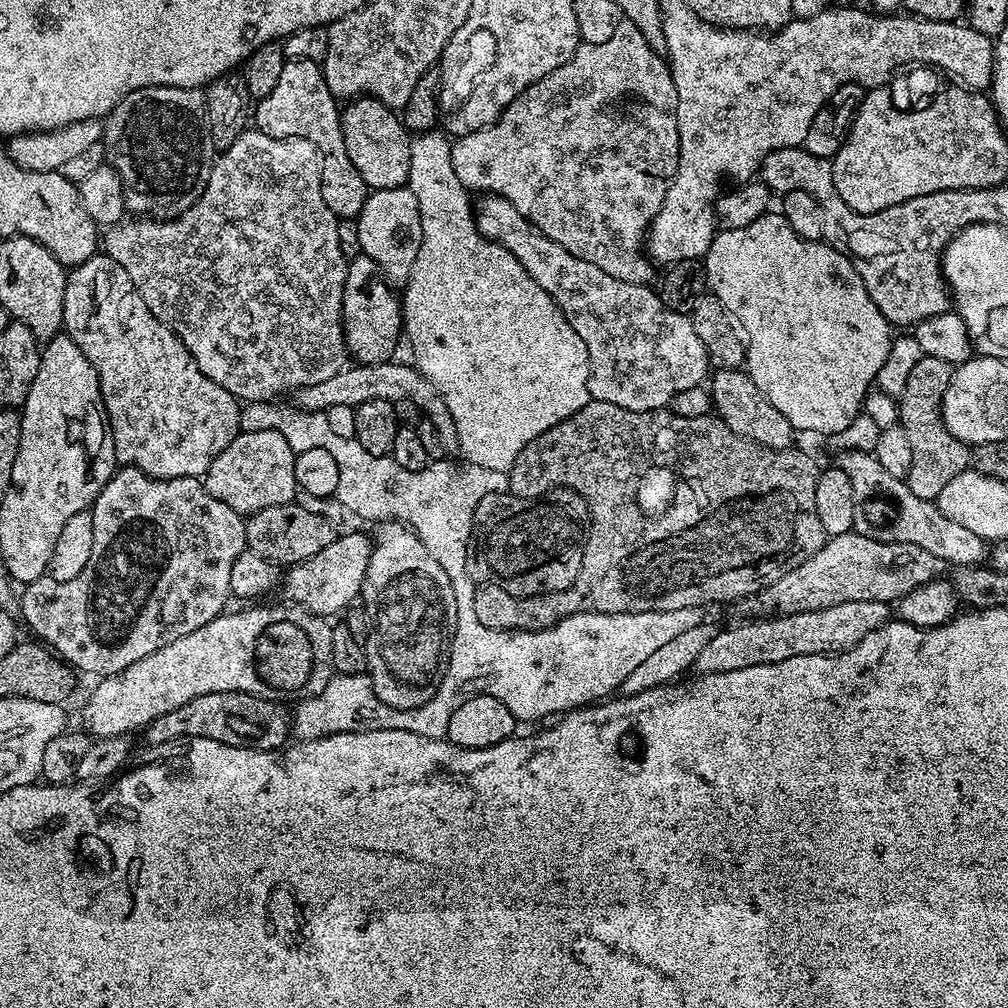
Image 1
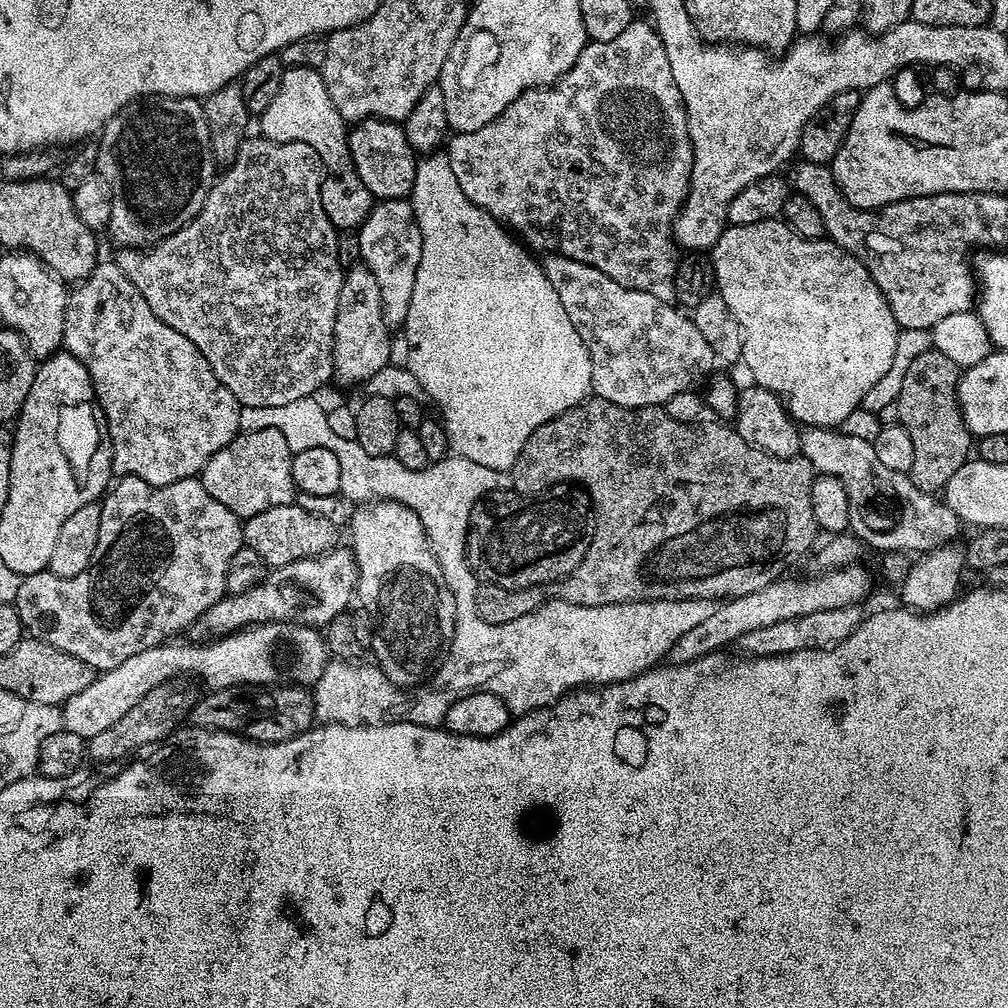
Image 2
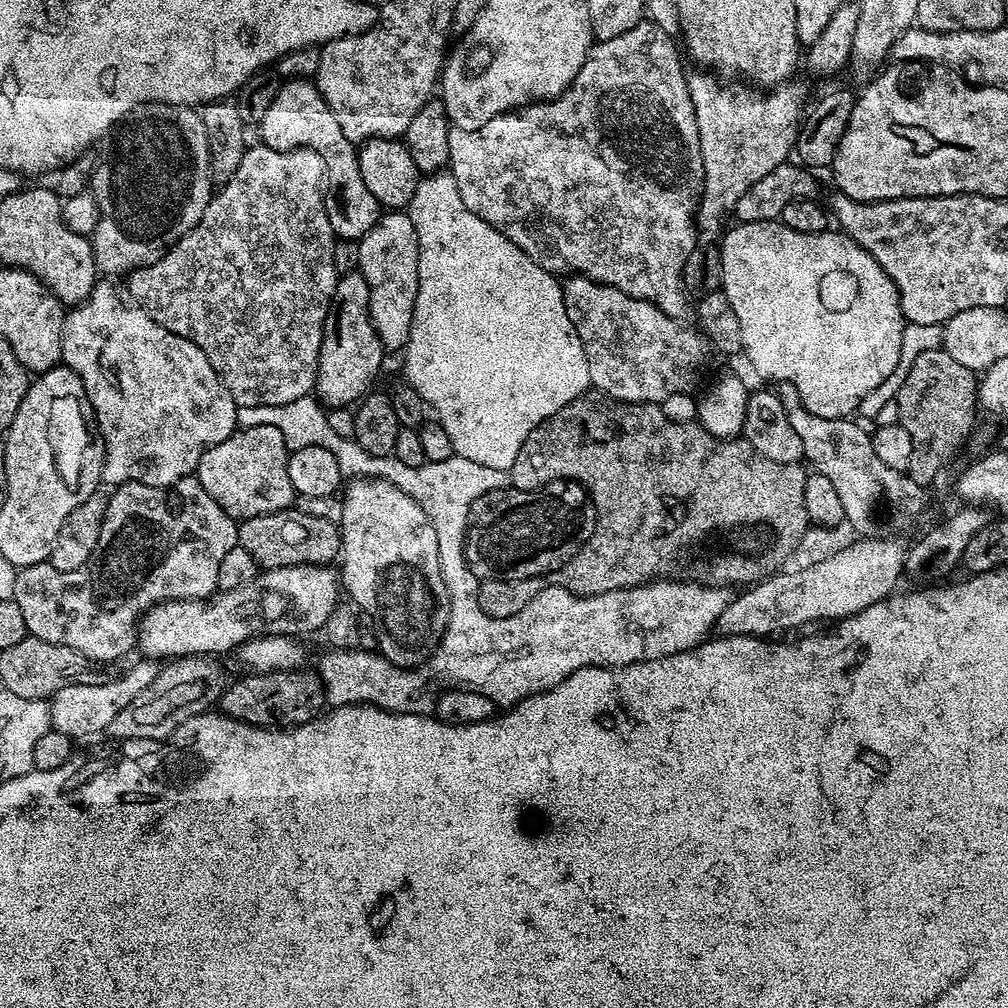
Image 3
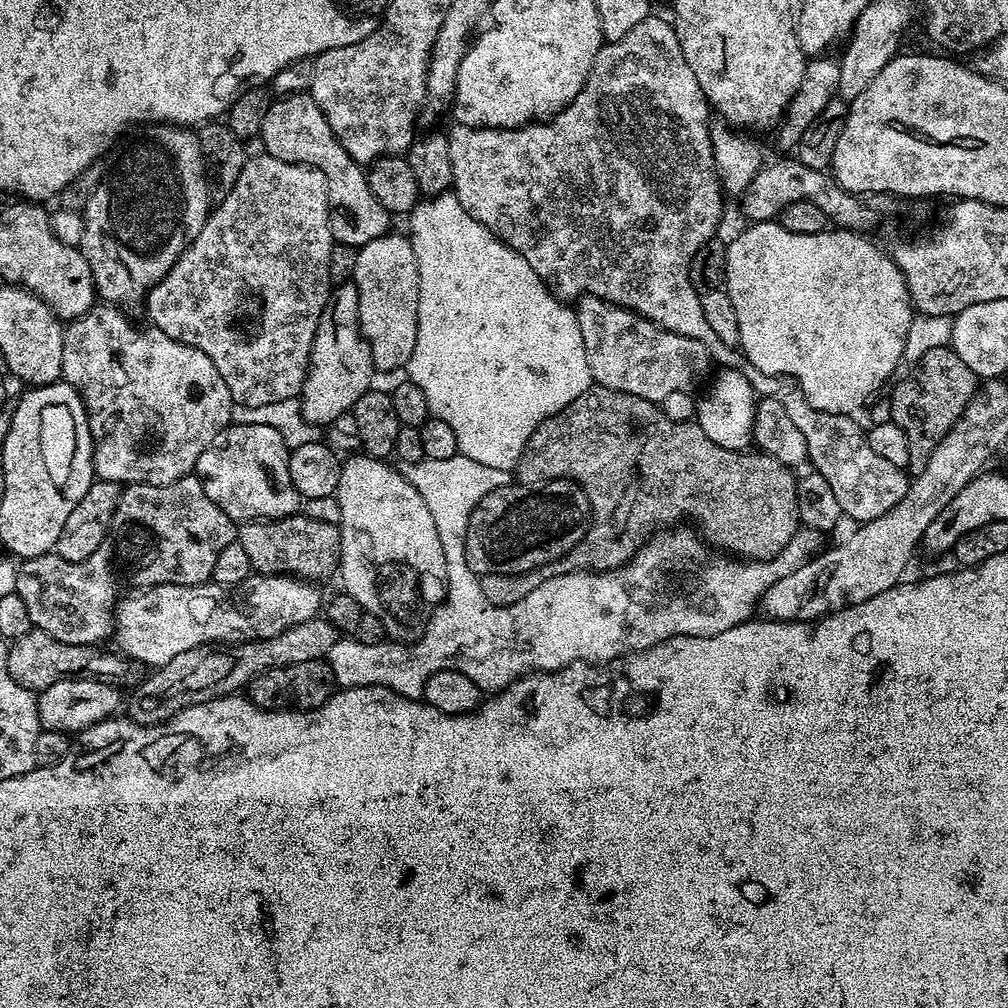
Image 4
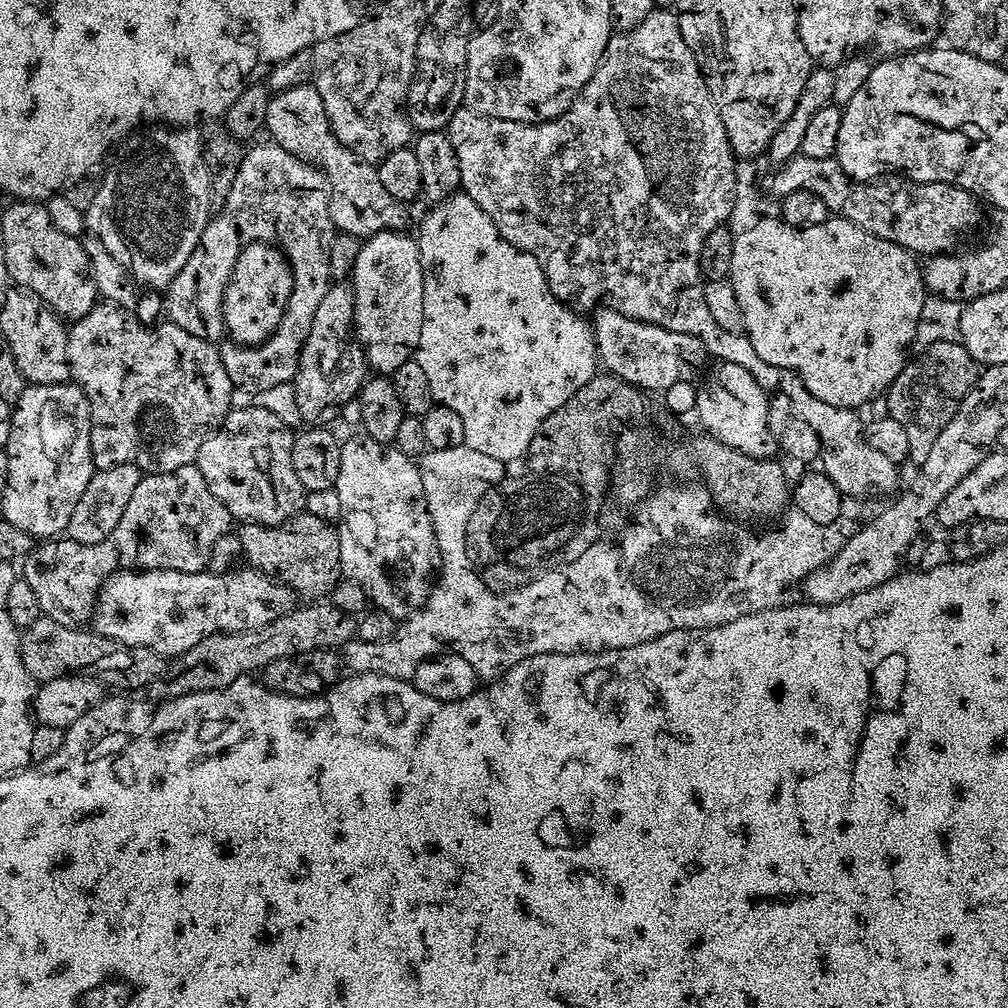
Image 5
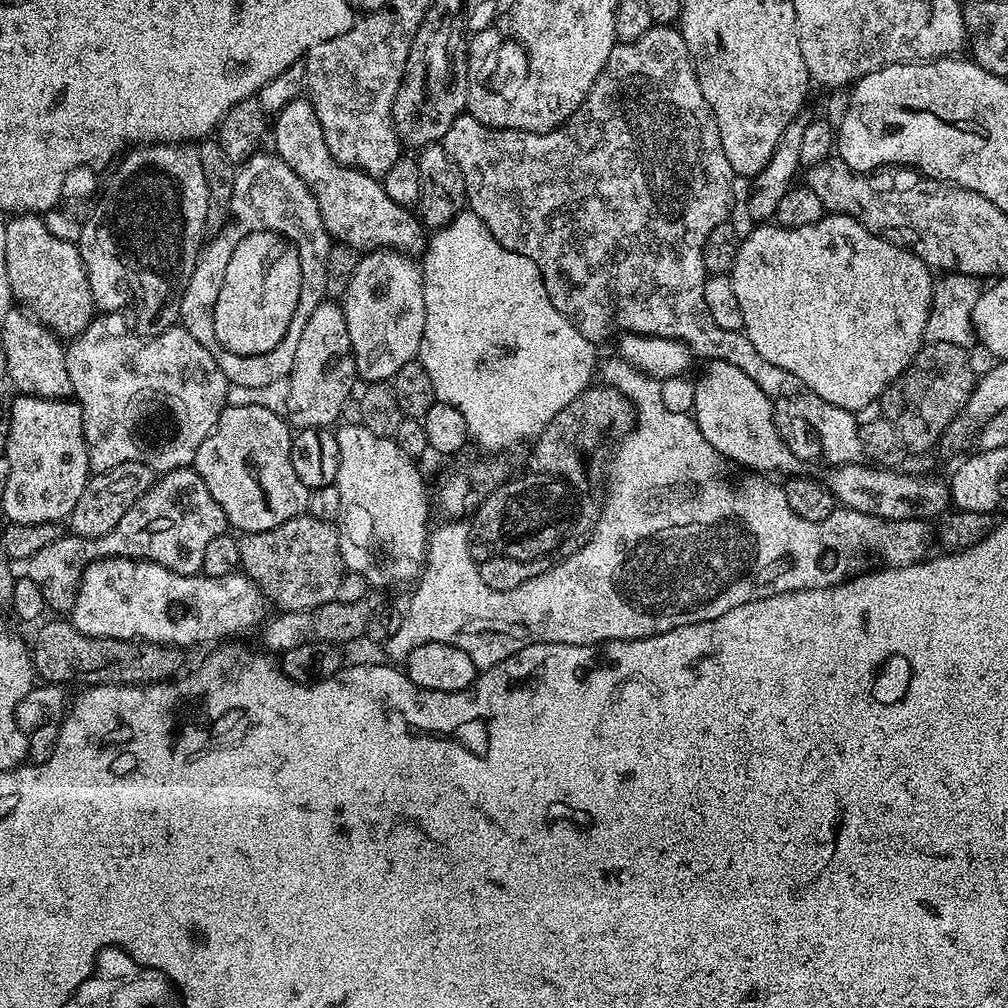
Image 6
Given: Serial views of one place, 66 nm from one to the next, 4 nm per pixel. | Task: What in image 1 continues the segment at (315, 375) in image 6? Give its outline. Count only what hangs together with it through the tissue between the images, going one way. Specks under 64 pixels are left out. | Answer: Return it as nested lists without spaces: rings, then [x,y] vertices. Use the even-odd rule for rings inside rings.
[[[361,254],[348,261],[342,294],[342,323],[349,357],[357,364],[389,363],[395,357],[392,355],[396,347],[402,344],[402,300],[391,291],[395,292],[371,258]]]

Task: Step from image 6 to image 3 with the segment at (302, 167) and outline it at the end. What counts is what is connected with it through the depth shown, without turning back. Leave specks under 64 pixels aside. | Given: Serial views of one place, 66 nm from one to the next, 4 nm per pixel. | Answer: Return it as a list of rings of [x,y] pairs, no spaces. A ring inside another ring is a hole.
[[[285,79],[274,102],[270,102],[266,114],[262,114],[258,131],[264,139],[261,140],[263,147],[278,148],[282,152],[290,152],[293,148],[309,148],[323,158],[326,173],[324,205],[332,231],[339,239],[359,241],[380,221],[382,206],[374,194],[370,194],[366,182],[362,182],[357,145],[348,140],[346,134],[342,134],[342,126],[338,126],[334,110],[326,106],[322,94],[311,79]]]

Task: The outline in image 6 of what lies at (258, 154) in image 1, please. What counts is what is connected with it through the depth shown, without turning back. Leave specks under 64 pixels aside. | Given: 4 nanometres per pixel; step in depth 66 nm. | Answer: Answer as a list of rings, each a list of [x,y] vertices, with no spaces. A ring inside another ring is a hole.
[[[257,154],[251,156],[249,160],[243,161],[241,168],[244,169],[238,174],[235,173],[234,176],[232,198],[248,198],[248,196],[254,198],[254,194],[256,194],[256,198],[258,196],[262,196],[262,198],[278,196],[278,200],[288,198],[294,202],[294,208],[300,214],[300,222],[302,222],[300,226],[306,228],[306,232],[310,236],[308,240],[312,244],[314,258],[304,260],[302,265],[302,298],[298,298],[298,311],[294,314],[294,322],[290,322],[288,336],[282,338],[282,342],[278,342],[278,346],[274,350],[270,350],[266,354],[246,356],[243,359],[238,354],[230,354],[230,350],[223,348],[214,338],[214,302],[218,302],[218,290],[222,290],[226,262],[230,262],[230,254],[234,250],[234,246],[238,246],[238,242],[247,240],[253,228],[260,228],[260,224],[268,224],[268,220],[272,220],[272,216],[268,216],[268,212],[248,212],[248,216],[240,216],[240,212],[230,212],[230,219],[227,221],[229,224],[225,226],[224,232],[218,233],[212,241],[209,239],[201,247],[200,255],[196,257],[196,265],[192,267],[192,273],[182,285],[182,291],[178,297],[178,320],[180,316],[179,323],[190,334],[190,338],[202,342],[202,346],[206,346],[206,350],[210,350],[214,362],[218,362],[218,366],[224,369],[229,385],[260,387],[279,384],[292,372],[294,354],[298,350],[296,340],[302,338],[306,318],[310,318],[310,314],[314,314],[314,310],[326,296],[324,283],[326,282],[326,254],[330,247],[330,237],[322,222],[314,194],[305,186],[302,178],[298,178],[294,174],[294,170],[290,170],[290,166],[286,166],[286,162],[282,162],[279,156]]]

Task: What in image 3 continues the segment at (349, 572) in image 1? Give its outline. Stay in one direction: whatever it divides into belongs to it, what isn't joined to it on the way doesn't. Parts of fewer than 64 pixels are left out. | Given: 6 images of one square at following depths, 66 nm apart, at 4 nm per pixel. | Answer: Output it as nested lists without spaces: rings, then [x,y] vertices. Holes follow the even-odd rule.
[[[299,564],[298,566],[282,566],[281,568],[269,568],[261,571],[254,578],[254,582],[246,582],[246,586],[242,586],[238,590],[215,591],[207,600],[169,600],[166,604],[157,604],[151,608],[146,615],[140,619],[138,628],[138,648],[145,657],[148,658],[179,658],[181,656],[207,656],[209,654],[220,654],[216,652],[228,652],[239,649],[240,645],[246,641],[252,640],[256,636],[294,636],[304,638],[307,632],[319,633],[324,627],[326,618],[330,618],[330,610],[334,610],[334,606],[342,596],[342,580],[338,575],[335,567],[325,566],[323,564]]]

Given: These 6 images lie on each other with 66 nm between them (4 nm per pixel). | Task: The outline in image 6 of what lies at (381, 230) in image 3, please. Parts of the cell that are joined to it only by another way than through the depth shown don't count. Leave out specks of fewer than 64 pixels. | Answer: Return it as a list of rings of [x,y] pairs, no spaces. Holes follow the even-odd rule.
[[[377,250],[361,255],[356,262],[354,270],[354,278],[350,278],[350,282],[346,286],[342,297],[342,307],[344,317],[346,318],[346,331],[350,334],[350,346],[354,354],[354,362],[356,363],[356,374],[361,381],[364,382],[388,382],[393,376],[398,374],[398,370],[402,370],[402,366],[413,363],[419,357],[420,343],[422,342],[422,334],[426,326],[426,298],[424,297],[424,278],[419,267],[416,268],[411,259],[405,256],[403,252],[394,252],[391,250]]]

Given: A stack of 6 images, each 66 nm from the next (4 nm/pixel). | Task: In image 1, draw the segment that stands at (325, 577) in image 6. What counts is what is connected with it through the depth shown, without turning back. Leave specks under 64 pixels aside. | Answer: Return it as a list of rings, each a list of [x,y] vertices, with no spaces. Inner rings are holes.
[[[295,502],[258,510],[246,520],[248,548],[281,566],[301,564],[306,558],[314,558],[318,550],[326,550],[326,546],[330,546],[336,537],[336,531],[330,522],[326,522],[326,518],[310,514],[310,510],[302,510],[302,506]]]

